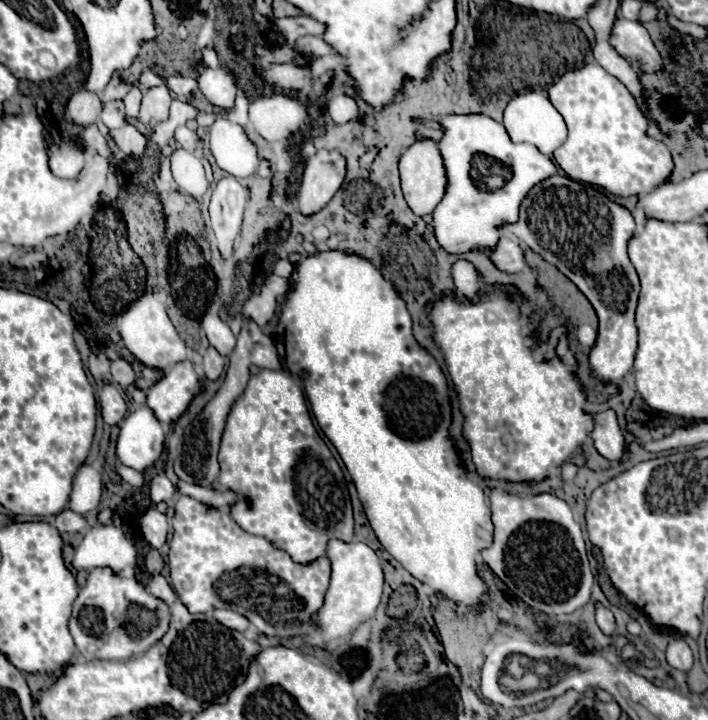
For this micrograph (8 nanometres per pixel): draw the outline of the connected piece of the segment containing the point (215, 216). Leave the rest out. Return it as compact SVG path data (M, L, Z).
M232 175L222 177L216 187L212 189L212 203L210 203L210 217L216 235L220 237L220 253L230 257L234 237L240 233L242 215L246 207L246 189L240 181Z

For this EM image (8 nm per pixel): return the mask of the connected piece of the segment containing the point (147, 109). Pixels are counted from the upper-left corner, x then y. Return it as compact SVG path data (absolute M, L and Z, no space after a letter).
M158 85L152 87L144 93L142 97L142 107L140 107L140 115L138 121L140 123L150 123L156 125L160 121L168 119L168 111L170 111L170 91L166 85Z

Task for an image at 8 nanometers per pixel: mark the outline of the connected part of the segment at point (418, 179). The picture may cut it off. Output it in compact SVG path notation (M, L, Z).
M420 139L412 147L408 147L400 157L400 179L402 179L402 191L406 203L412 209L412 213L418 217L430 215L444 197L444 187L446 187L446 175L444 175L444 165L440 159L438 145L430 139L426 141Z

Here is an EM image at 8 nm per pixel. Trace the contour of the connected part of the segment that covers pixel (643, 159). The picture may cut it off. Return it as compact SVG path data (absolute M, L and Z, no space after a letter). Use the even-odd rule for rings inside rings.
M588 63L580 69L566 71L548 89L548 99L568 125L568 139L564 141L562 147L554 151L552 159L572 181L602 187L610 195L618 195L618 197L630 197L632 191L652 191L654 187L668 183L674 169L674 161L668 145L652 139L646 133L648 121L644 113L638 109L636 99L618 79L612 79L612 75L608 75L598 63Z

